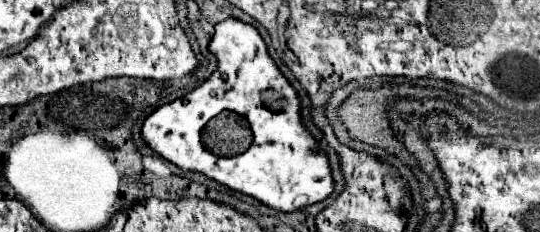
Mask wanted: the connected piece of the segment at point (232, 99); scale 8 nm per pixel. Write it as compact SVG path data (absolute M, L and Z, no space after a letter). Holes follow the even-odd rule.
M230 17L230 19L226 19L226 21L222 21L222 23L218 23L218 25L216 25L216 33L214 33L214 37L212 37L212 41L210 41L210 51L212 51L212 53L214 53L214 55L216 55L216 59L218 59L218 69L216 69L216 71L214 71L214 73L212 73L212 75L210 75L210 79L206 79L206 81L204 81L204 83L202 83L202 85L200 85L200 87L196 87L196 89L194 89L194 91L192 91L192 93L188 93L188 95L186 95L186 97L182 97L182 99L176 99L176 101L172 101L172 103L166 103L166 105L162 105L162 107L160 107L160 109L156 109L156 111L154 111L154 113L152 113L152 115L150 115L150 117L148 117L148 119L146 119L146 121L144 121L144 127L142 127L142 139L144 139L144 141L146 141L146 143L148 143L148 145L150 145L150 147L152 147L152 151L156 151L156 153L158 153L158 155L162 155L162 157L164 157L164 159L168 159L168 161L170 161L170 163L174 163L174 165L178 165L178 167L180 167L180 169L190 169L190 171L200 171L200 173L204 173L204 175L206 175L206 177L210 177L210 179L214 179L214 181L218 181L218 183L222 183L222 185L228 185L228 187L230 187L230 189L234 189L234 191L240 191L240 193L246 193L246 195L250 195L250 197L254 197L254 199L258 199L258 201L260 201L260 203L264 203L264 205L268 205L268 207L272 207L272 209L278 209L278 211L286 211L286 213L288 213L288 211L296 211L296 209L304 209L304 207L308 207L308 205L312 205L312 203L318 203L318 201L324 201L324 199L326 199L326 197L330 197L330 195L332 195L332 193L334 193L334 185L336 185L336 183L334 183L334 179L332 179L332 169L330 169L330 163L328 163L328 157L326 157L326 153L324 153L324 151L322 151L322 149L318 149L318 141L316 141L316 137L314 137L314 135L312 135L312 133L310 133L310 131L308 131L308 127L306 127L306 125L304 125L304 119L302 119L302 113L300 113L300 95L298 95L298 93L296 93L296 89L294 89L294 87L292 87L292 85L290 85L290 81L288 81L288 79L286 79L286 77L284 77L284 73L282 73L282 71L280 71L280 67L278 67L278 65L276 65L276 63L274 63L274 59L272 59L272 57L270 57L270 53L268 53L268 47L266 47L266 43L264 43L264 39L262 39L262 35L260 35L260 31L258 31L258 29L256 29L256 27L254 27L254 25L250 25L250 23L244 23L244 21L240 21L240 19L234 19L234 17ZM222 111L234 111L234 113L238 113L238 115L242 115L242 117L244 117L244 119L246 119L246 121L248 121L248 125L250 125L250 129L252 129L252 137L254 137L254 141L252 141L252 145L250 145L250 147L248 147L248 149L246 149L246 151L240 151L240 149L234 149L234 141L232 141L232 139L230 139L230 135L228 135L228 137L226 137L226 133L224 133L224 143L222 143L222 145L220 145L220 147L222 147L222 149L224 149L224 151L220 151L220 153L218 153L218 151L214 151L214 149L212 149L212 145L206 145L206 135L204 135L204 133L206 133L206 127L208 127L208 125L210 125L210 121L212 121L212 119L214 119L214 117L216 117L216 115L218 115L218 113L222 113Z

